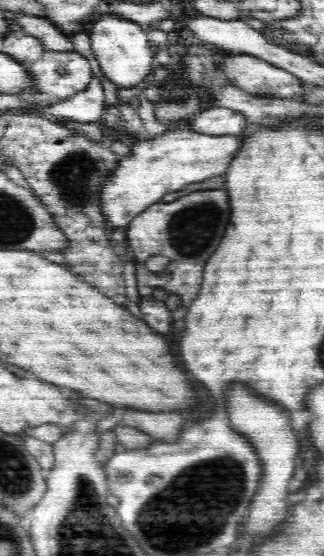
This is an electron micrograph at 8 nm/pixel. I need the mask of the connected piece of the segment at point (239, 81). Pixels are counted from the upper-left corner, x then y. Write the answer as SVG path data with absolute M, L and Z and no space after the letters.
M234 53L221 62L218 54L218 70L228 76L229 84L258 96L291 98L299 92L295 75L253 55Z

